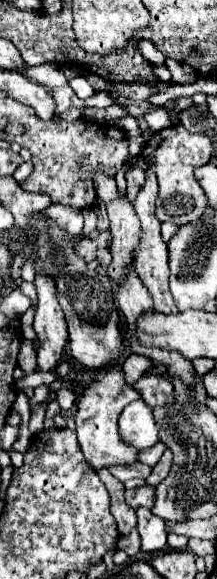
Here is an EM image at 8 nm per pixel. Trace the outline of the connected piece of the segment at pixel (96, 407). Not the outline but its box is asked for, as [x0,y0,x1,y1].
[75,363,139,471]

